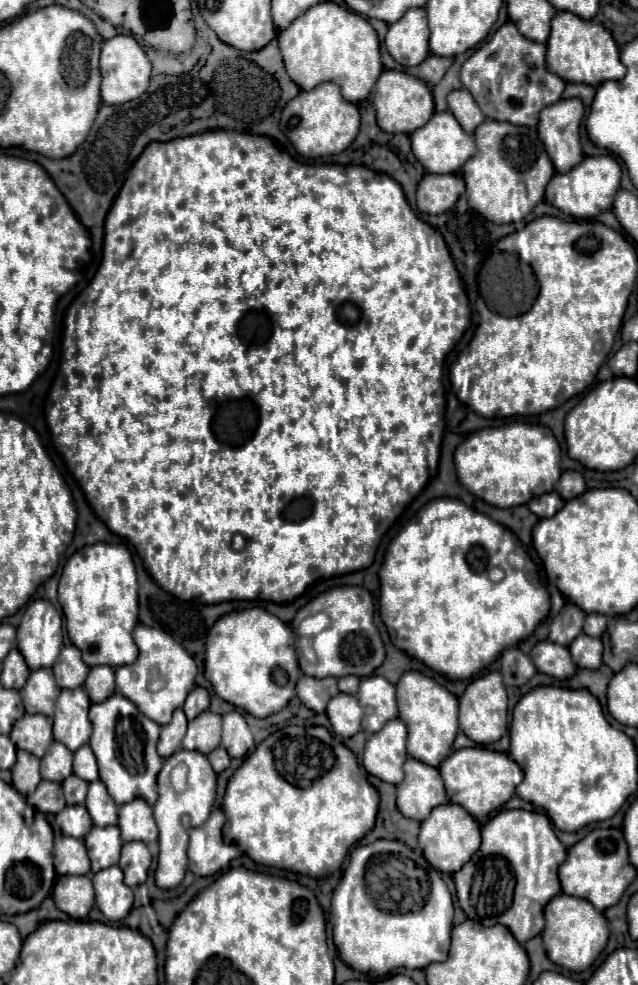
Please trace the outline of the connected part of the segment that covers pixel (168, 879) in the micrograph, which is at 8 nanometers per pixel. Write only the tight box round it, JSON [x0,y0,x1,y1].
[154,750,216,890]

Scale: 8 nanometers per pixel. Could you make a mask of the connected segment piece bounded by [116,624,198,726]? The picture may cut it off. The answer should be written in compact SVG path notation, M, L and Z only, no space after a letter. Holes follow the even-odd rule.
M138 624L138 626L136 626L136 630L134 630L134 642L136 642L136 646L138 646L138 660L136 660L136 662L134 662L134 664L130 664L130 666L122 666L122 668L118 668L118 670L116 670L116 690L118 690L118 692L120 692L120 694L124 694L124 696L126 696L126 698L128 698L128 700L130 700L130 702L134 702L134 704L136 704L136 706L138 706L138 710L140 710L140 712L142 712L142 714L146 714L146 716L148 716L148 718L152 718L152 720L154 720L154 722L158 722L158 724L160 724L160 726L164 726L164 724L168 724L168 722L170 722L170 718L172 718L172 712L174 712L174 710L176 710L176 708L182 708L182 706L184 706L184 700L186 700L186 696L188 696L188 692L190 692L190 690L192 690L192 688L194 688L194 676L196 676L196 672L198 672L198 668L196 668L196 662L194 662L194 660L192 660L192 656L190 656L190 654L188 654L188 652L186 652L186 650L184 650L184 648L182 648L182 646L180 646L180 644L178 644L178 642L176 642L176 640L174 640L174 638L172 638L172 636L170 636L170 634L164 634L164 630L156 630L156 628L148 628L148 626L144 626L144 624ZM156 672L160 672L160 674L162 674L162 676L164 676L164 678L166 678L166 686L164 686L164 688L162 688L164 685L163 679L152 676L152 674L156 674Z

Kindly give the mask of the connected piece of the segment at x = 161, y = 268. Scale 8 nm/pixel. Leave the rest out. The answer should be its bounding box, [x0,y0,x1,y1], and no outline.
[48,130,470,604]

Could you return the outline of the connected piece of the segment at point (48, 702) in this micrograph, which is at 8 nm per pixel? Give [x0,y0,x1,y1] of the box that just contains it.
[20,668,60,718]

